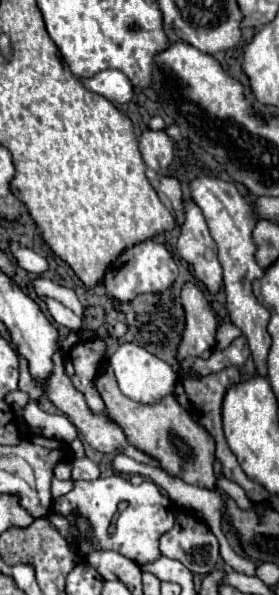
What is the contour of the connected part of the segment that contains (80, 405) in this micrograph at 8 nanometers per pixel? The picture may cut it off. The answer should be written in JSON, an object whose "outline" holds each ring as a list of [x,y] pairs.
{"outline":[[[60,351],[54,353],[54,357],[52,357],[54,369],[52,369],[50,377],[46,379],[44,385],[36,385],[34,377],[32,377],[30,371],[28,371],[28,361],[18,353],[18,359],[20,359],[20,383],[18,383],[18,389],[30,393],[30,397],[36,399],[36,401],[46,399],[46,401],[54,403],[54,405],[56,405],[56,407],[58,407],[58,409],[60,409],[60,411],[62,411],[62,413],[64,413],[64,415],[76,425],[76,429],[80,431],[82,439],[88,441],[96,451],[100,451],[100,453],[116,453],[116,451],[120,451],[120,453],[132,457],[132,459],[138,461],[138,463],[146,463],[146,465],[152,465],[152,467],[160,467],[160,461],[154,459],[152,455],[140,451],[138,447],[134,447],[134,445],[126,439],[124,431],[122,431],[122,429],[120,429],[120,427],[118,427],[108,415],[104,415],[104,413],[94,413],[94,411],[88,407],[84,393],[80,393],[80,391],[74,387],[72,379],[66,375],[66,371],[64,371],[64,359],[62,359],[62,357],[64,357],[64,355],[62,355]]]}

